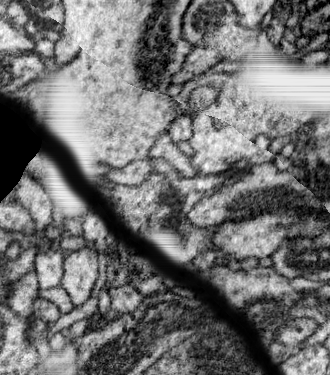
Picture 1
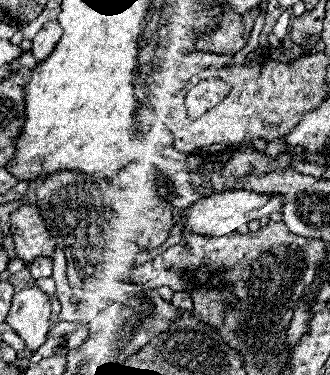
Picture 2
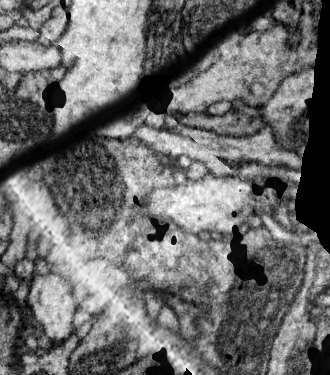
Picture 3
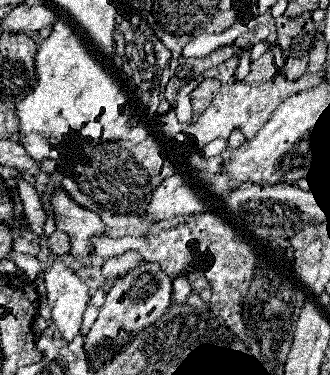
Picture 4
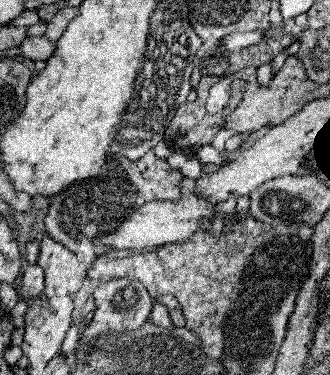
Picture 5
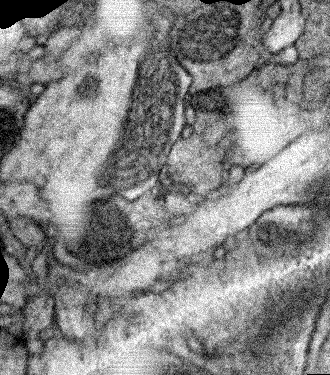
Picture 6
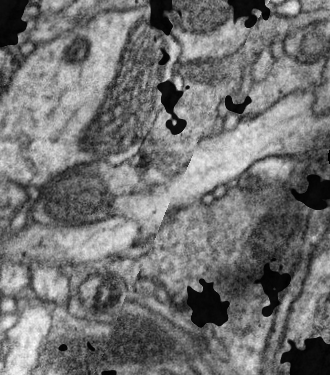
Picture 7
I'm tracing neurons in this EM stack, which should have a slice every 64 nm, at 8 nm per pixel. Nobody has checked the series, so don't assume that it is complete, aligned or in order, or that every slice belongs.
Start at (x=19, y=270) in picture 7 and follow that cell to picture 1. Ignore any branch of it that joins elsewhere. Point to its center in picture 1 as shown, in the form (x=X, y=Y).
(x=96, y=230)

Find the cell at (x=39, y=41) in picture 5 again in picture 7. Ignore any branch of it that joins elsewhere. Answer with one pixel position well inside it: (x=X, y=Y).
(x=50, y=25)

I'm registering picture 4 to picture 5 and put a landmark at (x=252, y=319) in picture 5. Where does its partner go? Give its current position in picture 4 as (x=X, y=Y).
(x=271, y=293)

